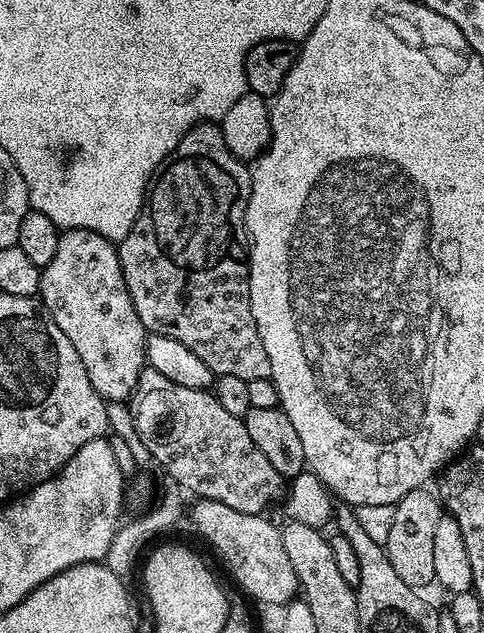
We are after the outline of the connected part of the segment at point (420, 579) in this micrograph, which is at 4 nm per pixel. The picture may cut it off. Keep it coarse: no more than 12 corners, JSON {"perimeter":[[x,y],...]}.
{"perimeter":[[429,489],[407,493],[383,545],[395,573],[422,589],[435,580],[443,508]]}

